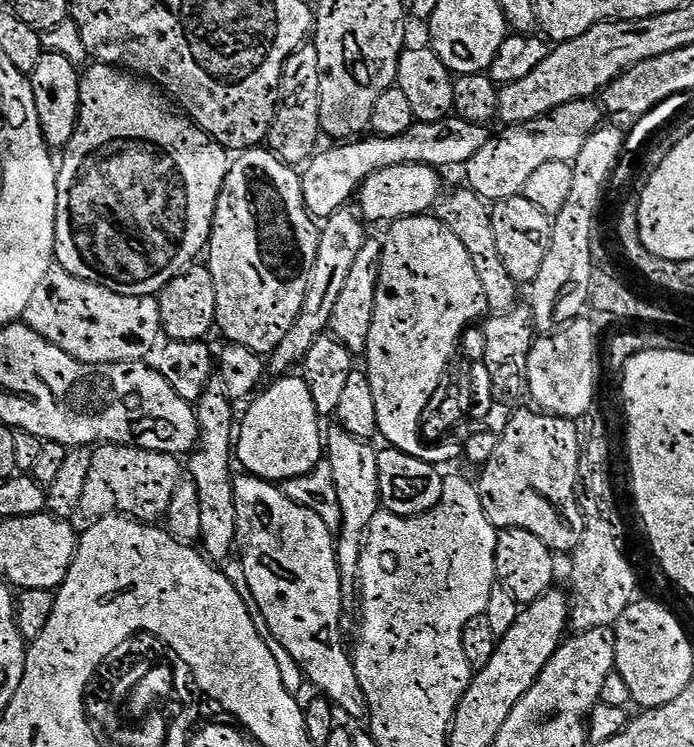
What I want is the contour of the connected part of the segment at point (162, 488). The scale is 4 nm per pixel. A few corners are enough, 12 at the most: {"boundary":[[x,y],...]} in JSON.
{"boundary":[[125,444],[93,451],[79,515],[163,521],[175,456]]}

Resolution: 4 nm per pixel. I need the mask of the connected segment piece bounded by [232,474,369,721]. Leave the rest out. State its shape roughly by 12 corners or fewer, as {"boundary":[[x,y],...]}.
{"boundary":[[233,479],[247,595],[343,715],[344,649],[333,529],[271,480]]}

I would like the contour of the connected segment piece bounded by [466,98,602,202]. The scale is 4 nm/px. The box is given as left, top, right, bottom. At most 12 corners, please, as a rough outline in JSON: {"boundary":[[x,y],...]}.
{"boundary":[[595,99],[505,127],[466,165],[484,201],[523,193],[572,164],[601,127]]}

